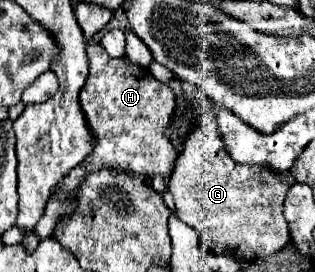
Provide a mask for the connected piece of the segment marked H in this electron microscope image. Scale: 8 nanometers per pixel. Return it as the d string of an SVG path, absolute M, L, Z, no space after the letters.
M101 44L87 46L89 58L89 76L85 86L79 92L79 104L87 118L87 126L91 128L95 142L93 152L77 164L67 176L57 184L53 196L45 204L45 212L35 226L35 234L39 240L51 236L51 228L59 222L59 216L65 216L71 208L71 192L79 186L79 182L89 174L103 166L131 170L133 174L143 174L153 178L155 174L165 176L171 164L177 158L177 152L171 140L165 136L167 124L175 110L175 96L167 84L161 84L151 76L149 70L131 64L125 58L107 58L109 54Z

